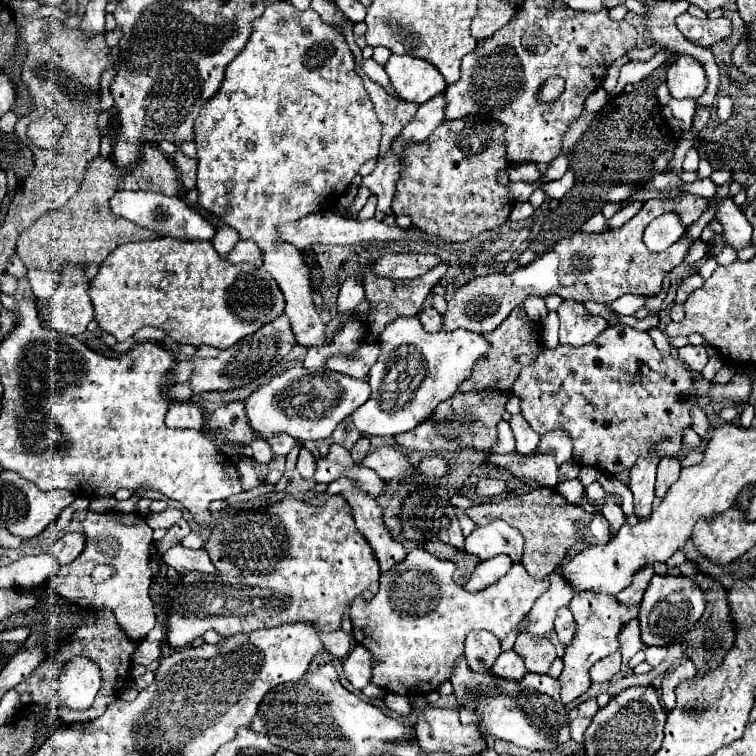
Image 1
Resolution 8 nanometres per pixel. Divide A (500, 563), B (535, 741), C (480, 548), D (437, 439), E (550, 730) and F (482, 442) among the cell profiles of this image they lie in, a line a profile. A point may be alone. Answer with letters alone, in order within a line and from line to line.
A
B E
C
D F

